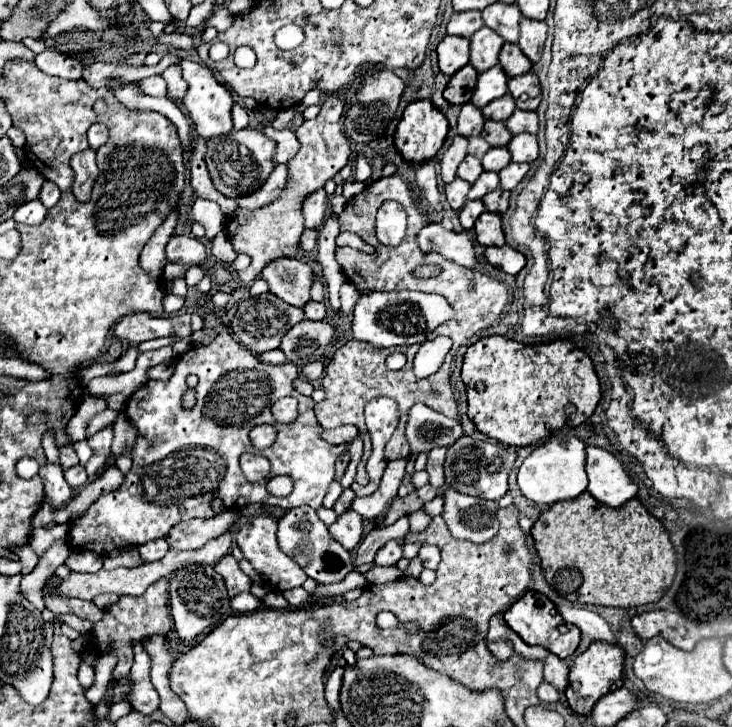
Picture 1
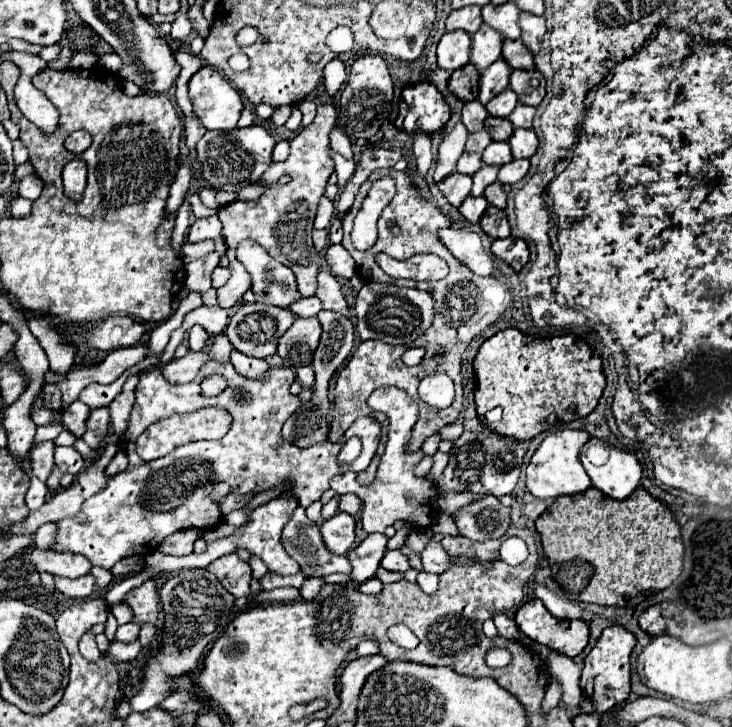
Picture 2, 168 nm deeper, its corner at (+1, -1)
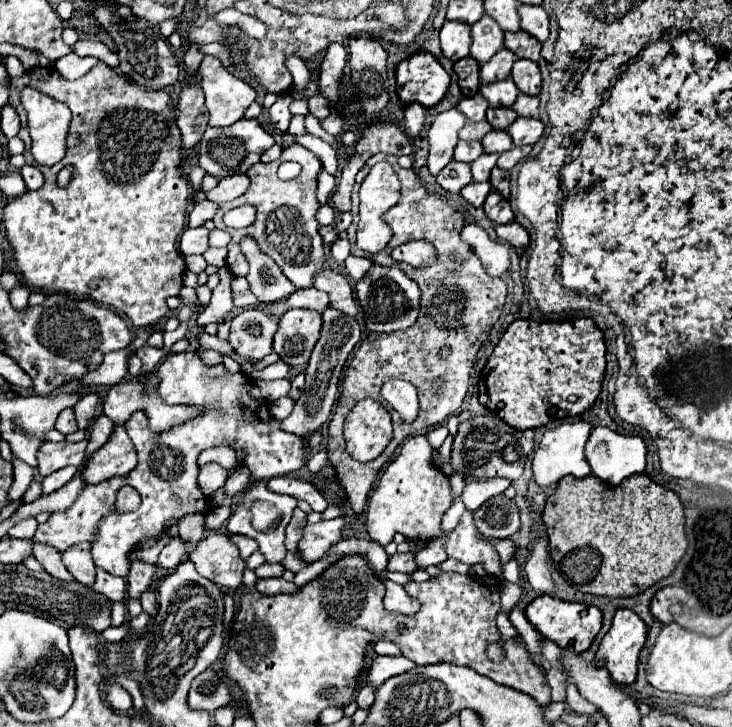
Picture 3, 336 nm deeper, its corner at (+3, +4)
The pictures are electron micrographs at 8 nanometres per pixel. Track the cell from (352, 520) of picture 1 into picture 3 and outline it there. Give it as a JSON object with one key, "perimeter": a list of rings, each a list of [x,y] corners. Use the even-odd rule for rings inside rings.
{"perimeter":[[[336,517],[330,521],[318,521],[314,525],[306,525],[302,539],[298,543],[300,559],[306,563],[318,561],[330,549],[330,545],[342,539],[342,523],[344,521]]]}

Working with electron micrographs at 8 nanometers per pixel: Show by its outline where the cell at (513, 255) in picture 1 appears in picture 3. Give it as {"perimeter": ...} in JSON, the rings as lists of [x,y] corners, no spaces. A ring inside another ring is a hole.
{"perimeter":[[[506,223],[506,225],[496,225],[496,233],[500,239],[508,241],[512,247],[516,249],[526,249],[528,247],[528,241],[530,241],[530,235],[528,231],[520,225],[520,223]]]}

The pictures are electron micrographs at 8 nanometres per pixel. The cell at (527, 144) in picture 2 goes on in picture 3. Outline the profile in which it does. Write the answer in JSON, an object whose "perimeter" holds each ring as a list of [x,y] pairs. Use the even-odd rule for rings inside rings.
{"perimeter":[[[518,117],[510,127],[508,133],[514,141],[514,145],[534,145],[542,133],[544,133],[544,123],[540,119],[532,117]]]}

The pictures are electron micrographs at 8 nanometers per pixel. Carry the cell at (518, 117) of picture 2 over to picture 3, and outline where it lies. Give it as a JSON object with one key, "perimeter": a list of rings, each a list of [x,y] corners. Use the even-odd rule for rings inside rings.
{"perimeter":[[[520,93],[516,103],[512,105],[512,109],[520,115],[520,117],[538,117],[538,97],[532,97],[532,95],[524,95]]]}

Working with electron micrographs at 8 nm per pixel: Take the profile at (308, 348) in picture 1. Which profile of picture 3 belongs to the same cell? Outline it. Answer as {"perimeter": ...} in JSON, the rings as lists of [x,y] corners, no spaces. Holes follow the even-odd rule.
{"perimeter":[[[288,309],[274,335],[274,351],[288,365],[306,365],[320,337],[322,315],[308,309]]]}

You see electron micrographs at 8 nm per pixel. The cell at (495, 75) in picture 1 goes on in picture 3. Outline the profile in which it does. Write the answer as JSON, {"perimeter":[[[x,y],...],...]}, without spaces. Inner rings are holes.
{"perimeter":[[[502,47],[490,61],[480,65],[480,81],[492,83],[492,81],[500,81],[500,79],[510,77],[514,61],[516,61],[516,55],[512,51],[508,51],[506,47]]]}

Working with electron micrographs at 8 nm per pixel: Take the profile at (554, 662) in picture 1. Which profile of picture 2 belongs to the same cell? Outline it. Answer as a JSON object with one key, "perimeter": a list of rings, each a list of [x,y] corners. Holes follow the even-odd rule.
{"perimeter":[[[550,652],[550,656],[546,658],[546,666],[550,670],[550,676],[562,688],[562,702],[568,706],[578,706],[582,698],[582,690],[578,686],[580,666],[572,658],[566,658],[558,652]]]}

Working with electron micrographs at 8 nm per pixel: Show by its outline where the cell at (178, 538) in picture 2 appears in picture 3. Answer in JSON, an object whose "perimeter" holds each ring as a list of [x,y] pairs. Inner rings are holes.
{"perimeter":[[[172,537],[168,547],[158,557],[158,567],[162,569],[176,569],[186,557],[186,543],[180,537]]]}

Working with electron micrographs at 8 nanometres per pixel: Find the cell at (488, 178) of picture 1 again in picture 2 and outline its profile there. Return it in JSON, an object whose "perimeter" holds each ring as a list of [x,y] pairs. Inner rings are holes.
{"perimeter":[[[482,166],[472,178],[474,178],[474,186],[472,186],[472,196],[482,196],[484,188],[490,186],[492,182],[496,182],[498,176],[498,166]]]}

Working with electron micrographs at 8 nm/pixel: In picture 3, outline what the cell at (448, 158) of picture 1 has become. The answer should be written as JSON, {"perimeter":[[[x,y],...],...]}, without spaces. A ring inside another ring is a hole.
{"perimeter":[[[448,109],[440,113],[430,129],[428,129],[428,141],[430,141],[430,157],[428,157],[428,169],[432,175],[438,175],[454,155],[454,147],[458,143],[458,131],[464,127],[466,115],[458,109]]]}

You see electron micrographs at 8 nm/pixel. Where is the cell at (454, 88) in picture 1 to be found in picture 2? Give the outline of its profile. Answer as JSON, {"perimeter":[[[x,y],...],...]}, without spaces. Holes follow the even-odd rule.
{"perimeter":[[[466,64],[454,70],[454,74],[448,80],[448,88],[458,100],[470,102],[470,100],[476,100],[478,96],[478,80],[480,80],[478,70],[472,64]]]}

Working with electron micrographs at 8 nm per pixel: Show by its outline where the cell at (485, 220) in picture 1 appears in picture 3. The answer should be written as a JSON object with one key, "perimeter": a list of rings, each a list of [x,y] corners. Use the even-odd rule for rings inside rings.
{"perimeter":[[[492,191],[492,193],[486,197],[484,211],[486,211],[486,215],[488,215],[494,223],[512,223],[512,221],[514,221],[514,211],[512,211],[508,199],[502,197],[502,195],[496,193],[496,191]]]}

